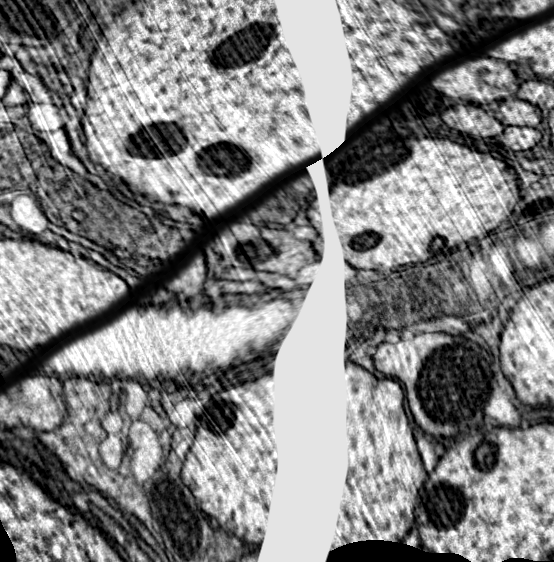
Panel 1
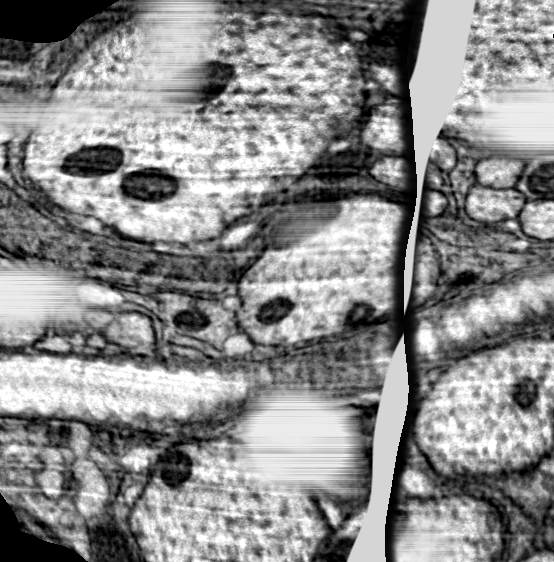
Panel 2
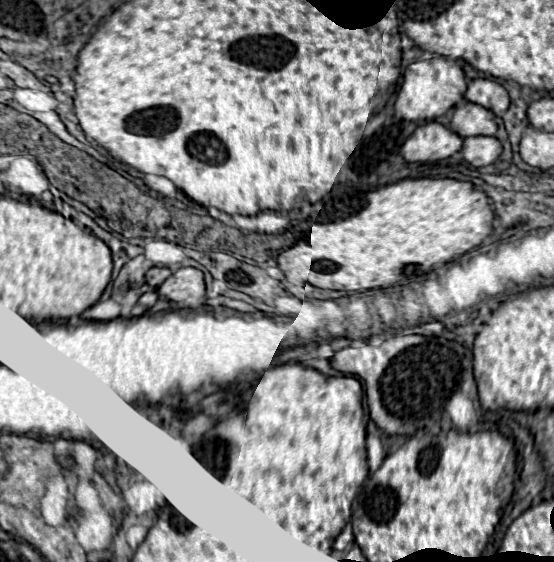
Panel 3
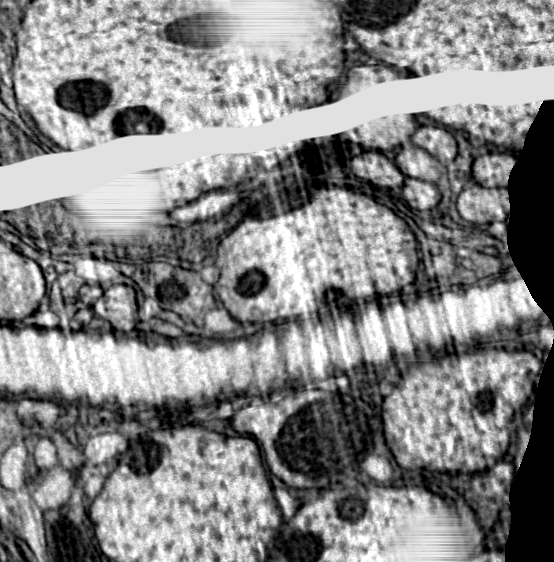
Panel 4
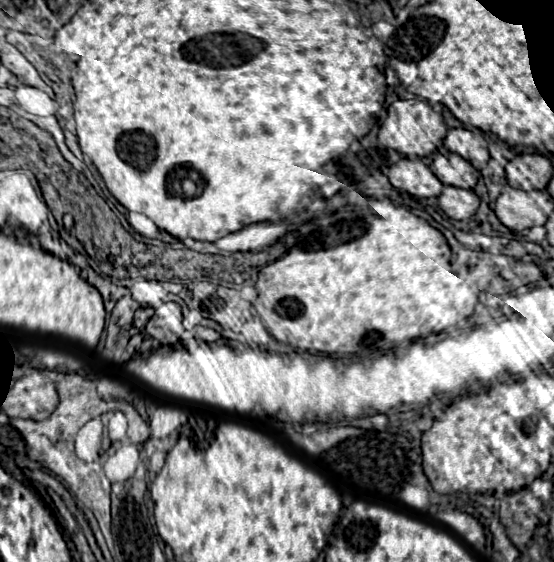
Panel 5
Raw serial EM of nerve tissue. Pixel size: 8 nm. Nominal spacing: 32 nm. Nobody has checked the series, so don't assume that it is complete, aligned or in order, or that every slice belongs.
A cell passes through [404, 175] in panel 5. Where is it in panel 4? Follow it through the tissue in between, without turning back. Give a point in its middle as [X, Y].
[374, 167]

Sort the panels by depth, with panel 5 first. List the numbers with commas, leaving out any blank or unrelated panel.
5, 4, 3, 2, 1

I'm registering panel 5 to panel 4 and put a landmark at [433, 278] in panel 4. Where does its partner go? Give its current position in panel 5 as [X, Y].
[493, 308]

